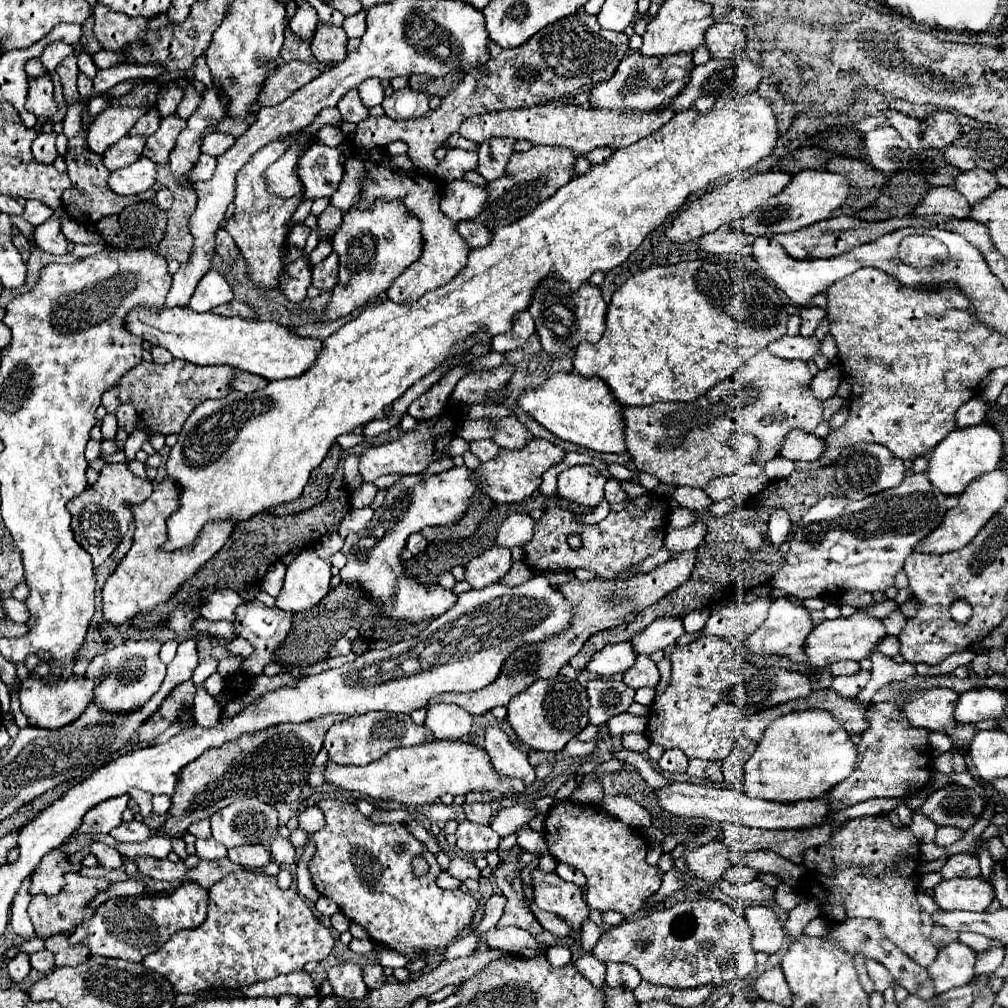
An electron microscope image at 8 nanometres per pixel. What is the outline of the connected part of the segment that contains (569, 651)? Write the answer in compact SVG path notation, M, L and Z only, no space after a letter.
M696 550L694 552L684 552L676 558L670 558L668 562L660 564L656 570L652 570L648 574L632 576L630 580L606 582L602 578L592 578L592 580L572 578L570 582L566 582L564 586L558 588L574 604L574 620L572 620L572 626L566 632L562 632L558 638L550 638L550 642L546 640L546 642L538 642L538 644L528 644L528 646L518 648L516 652L512 652L508 656L506 664L502 666L502 674L490 686L484 686L482 690L466 692L466 694L456 694L456 692L440 694L440 696L432 698L428 704L436 704L436 702L456 704L472 716L480 716L480 714L496 708L496 706L506 706L512 696L526 690L532 682L554 678L558 674L558 670L564 664L568 664L570 658L574 658L580 652L580 648L584 646L584 642L592 634L632 622L638 616L638 612L642 612L644 608L648 608L652 604L656 604L660 598L664 598L666 594L676 590L682 582L686 582L690 578L690 572L694 568L694 560L696 560Z

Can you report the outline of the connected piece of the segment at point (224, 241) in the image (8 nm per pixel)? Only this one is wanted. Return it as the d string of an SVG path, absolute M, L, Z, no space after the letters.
M220 228L218 230L218 236L216 236L216 252L218 252L218 256L226 262L226 264L236 264L236 258L238 258L238 254L240 254L240 250L238 250L238 246L234 244L234 240L230 238L230 234L224 230L224 228Z

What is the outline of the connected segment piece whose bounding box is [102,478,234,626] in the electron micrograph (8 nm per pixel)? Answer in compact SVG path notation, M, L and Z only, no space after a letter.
M164 478L162 482L154 482L150 480L154 486L152 496L142 502L140 506L134 506L134 544L130 548L130 552L124 556L124 560L120 562L120 566L116 568L116 572L108 578L104 590L102 590L102 602L104 602L104 618L114 624L128 624L132 616L136 616L138 612L150 612L154 610L158 604L170 600L178 586L182 586L184 580L188 580L190 576L196 574L196 570L210 560L228 540L234 522L226 520L226 522L210 522L202 528L202 534L198 534L198 538L194 540L194 544L182 548L182 550L172 550L166 552L160 546L166 542L166 520L172 514L172 510L178 508L178 498L180 498L180 490L176 486L176 482L172 482L172 478Z

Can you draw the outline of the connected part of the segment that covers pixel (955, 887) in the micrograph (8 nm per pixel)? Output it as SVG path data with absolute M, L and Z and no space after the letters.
M982 878L942 880L934 888L934 900L942 910L984 912L994 900L994 888Z

